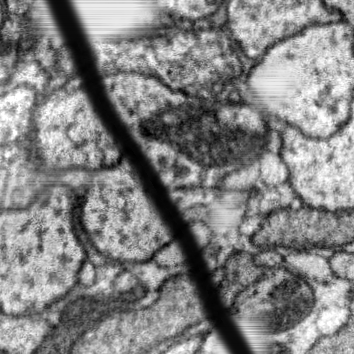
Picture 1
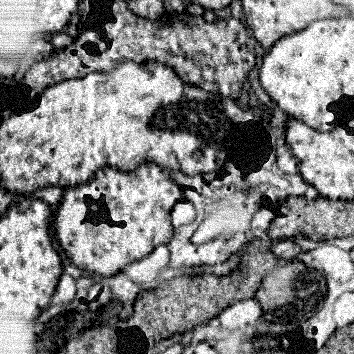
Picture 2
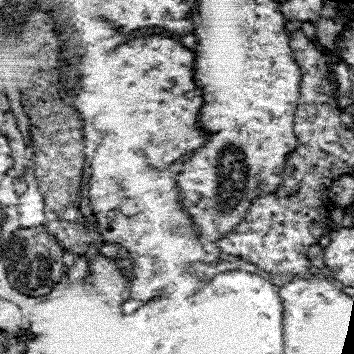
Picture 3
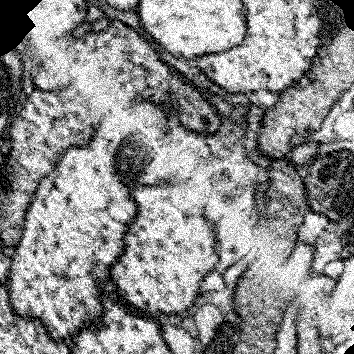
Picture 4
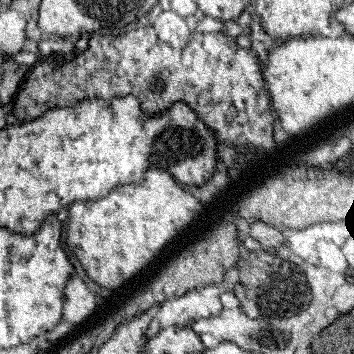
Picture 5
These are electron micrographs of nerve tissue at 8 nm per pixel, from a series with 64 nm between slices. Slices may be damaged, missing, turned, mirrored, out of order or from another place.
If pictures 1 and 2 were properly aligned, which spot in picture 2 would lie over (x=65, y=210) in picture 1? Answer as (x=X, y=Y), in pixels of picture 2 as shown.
(x=41, y=224)

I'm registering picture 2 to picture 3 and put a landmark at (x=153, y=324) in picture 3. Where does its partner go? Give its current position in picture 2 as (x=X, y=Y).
(x=316, y=165)

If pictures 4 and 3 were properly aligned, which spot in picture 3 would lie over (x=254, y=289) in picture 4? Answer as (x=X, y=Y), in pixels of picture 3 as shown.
(x=66, y=130)

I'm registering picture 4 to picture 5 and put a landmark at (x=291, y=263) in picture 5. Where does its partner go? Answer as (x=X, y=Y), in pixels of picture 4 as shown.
(x=334, y=157)

